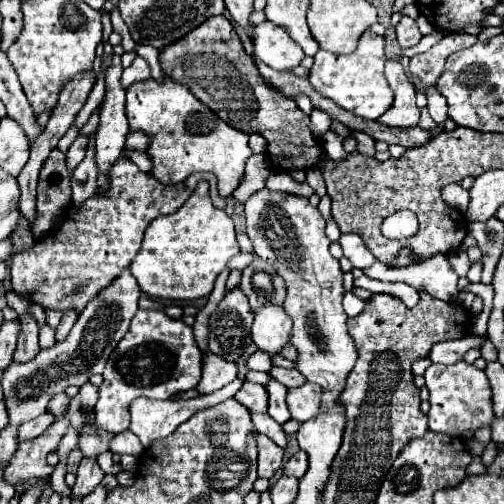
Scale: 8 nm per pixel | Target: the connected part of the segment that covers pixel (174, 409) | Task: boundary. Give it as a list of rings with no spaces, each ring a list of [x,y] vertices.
[[[235,379],[233,383],[225,385],[223,389],[213,391],[213,393],[209,393],[209,395],[201,395],[201,397],[197,397],[197,399],[175,399],[175,401],[169,399],[169,401],[159,401],[159,399],[137,397],[137,399],[131,403],[131,407],[129,407],[129,413],[131,413],[131,427],[129,427],[129,429],[141,439],[143,447],[149,449],[155,439],[163,439],[163,437],[171,435],[171,433],[173,433],[181,423],[185,423],[193,413],[197,413],[197,411],[203,409],[203,407],[213,407],[213,405],[217,405],[217,403],[221,403],[221,401],[233,397],[241,387],[243,387],[243,379]]]

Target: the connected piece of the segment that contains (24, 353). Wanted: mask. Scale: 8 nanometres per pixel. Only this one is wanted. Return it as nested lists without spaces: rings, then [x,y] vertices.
[[[31,313],[21,315],[19,321],[21,321],[21,331],[19,331],[19,341],[17,341],[13,361],[25,363],[25,361],[35,359],[35,355],[39,353],[39,341],[37,341],[39,325],[37,325],[37,319]]]

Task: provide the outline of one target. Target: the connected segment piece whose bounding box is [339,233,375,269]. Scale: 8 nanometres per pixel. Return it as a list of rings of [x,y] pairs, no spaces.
[[[343,233],[339,243],[341,243],[343,251],[345,251],[345,257],[353,263],[353,267],[365,269],[367,265],[375,263],[375,257],[371,255],[371,251],[365,247],[361,237],[357,237],[355,233]]]

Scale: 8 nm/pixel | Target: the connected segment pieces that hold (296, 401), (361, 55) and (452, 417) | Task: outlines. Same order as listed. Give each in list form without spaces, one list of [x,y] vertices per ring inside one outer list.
[[[305,383],[301,387],[293,387],[287,391],[287,405],[295,421],[305,423],[313,419],[319,411],[319,401],[321,401],[321,387],[315,383]]]
[[[365,31],[359,39],[359,47],[349,55],[335,55],[329,51],[319,51],[315,55],[315,65],[311,69],[309,81],[321,91],[321,95],[333,99],[339,107],[365,117],[379,119],[393,105],[393,91],[383,73],[385,67],[385,37]]]
[[[457,361],[453,365],[433,363],[425,371],[425,387],[429,389],[429,403],[431,403],[431,409],[427,413],[429,431],[461,437],[465,431],[477,431],[483,425],[491,425],[493,403],[491,403],[489,379],[475,365],[469,365],[465,361]]]

